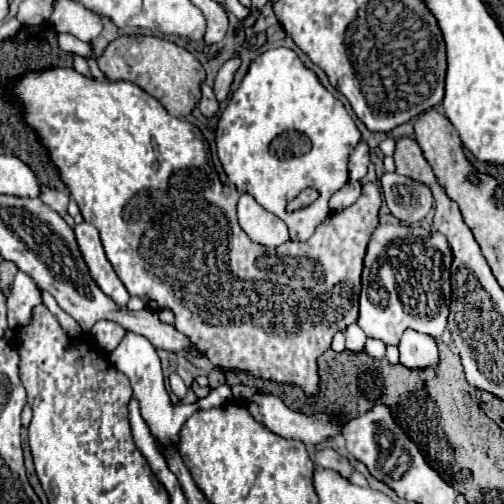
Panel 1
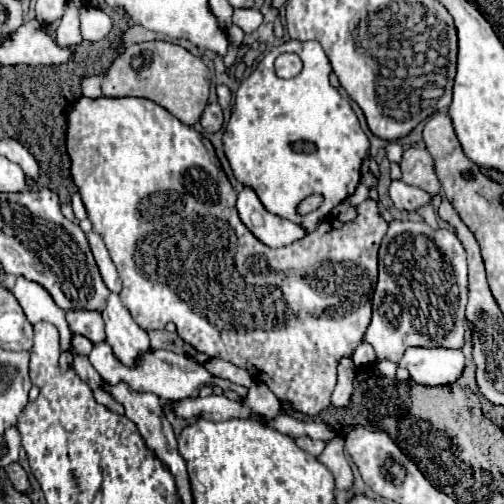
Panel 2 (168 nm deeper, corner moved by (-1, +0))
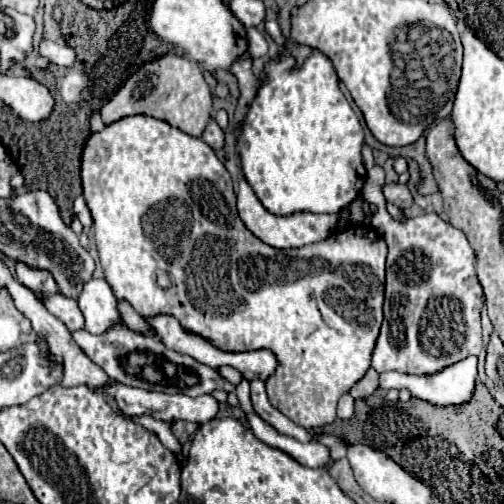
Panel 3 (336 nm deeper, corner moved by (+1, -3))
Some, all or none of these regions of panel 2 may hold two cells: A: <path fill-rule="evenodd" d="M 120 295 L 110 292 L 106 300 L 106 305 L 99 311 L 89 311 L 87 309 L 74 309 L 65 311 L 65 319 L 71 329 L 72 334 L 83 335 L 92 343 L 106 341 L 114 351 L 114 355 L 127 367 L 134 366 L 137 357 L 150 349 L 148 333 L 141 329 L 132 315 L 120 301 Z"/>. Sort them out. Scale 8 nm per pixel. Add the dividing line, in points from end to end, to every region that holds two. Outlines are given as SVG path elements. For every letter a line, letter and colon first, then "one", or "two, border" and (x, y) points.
A: two, border (99, 311), (103, 322), (105, 340)

